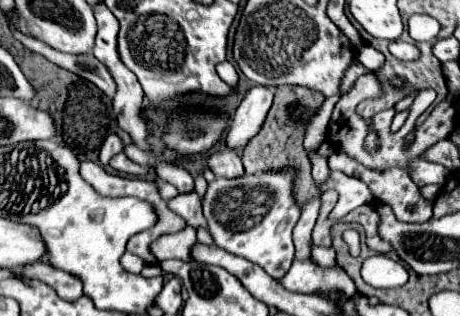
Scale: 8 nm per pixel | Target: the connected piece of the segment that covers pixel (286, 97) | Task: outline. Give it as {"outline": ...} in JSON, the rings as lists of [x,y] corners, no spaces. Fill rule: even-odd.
{"outline":[[[281,85],[281,87],[277,87],[273,105],[271,105],[259,133],[243,149],[241,159],[243,159],[245,173],[255,173],[255,171],[263,171],[263,169],[281,169],[281,167],[287,167],[287,165],[295,165],[295,167],[299,167],[299,173],[295,177],[295,199],[297,199],[297,203],[303,203],[303,201],[307,201],[307,197],[315,195],[315,187],[311,185],[309,157],[303,149],[303,135],[305,135],[309,121],[313,119],[313,115],[323,105],[323,101],[325,101],[323,93],[319,93],[319,91],[315,93],[313,89],[303,87],[303,85]]]}

